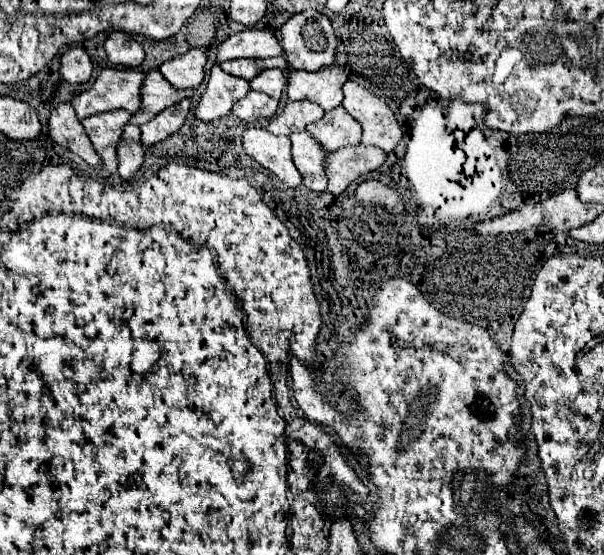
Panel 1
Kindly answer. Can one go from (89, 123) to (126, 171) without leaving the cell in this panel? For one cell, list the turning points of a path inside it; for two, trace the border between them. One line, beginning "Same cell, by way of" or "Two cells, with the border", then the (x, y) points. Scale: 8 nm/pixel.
Two cells, with the border (117, 175), (117, 140), (121, 137), (121, 130), (123, 129), (123, 126), (130, 122)

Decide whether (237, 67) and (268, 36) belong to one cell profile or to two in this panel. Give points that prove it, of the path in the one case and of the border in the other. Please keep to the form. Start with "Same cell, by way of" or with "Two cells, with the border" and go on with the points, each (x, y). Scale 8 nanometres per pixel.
Two cells, with the border (220, 64), (224, 61), (229, 61), (230, 59), (265, 59), (268, 57), (279, 57), (280, 55), (283, 55)

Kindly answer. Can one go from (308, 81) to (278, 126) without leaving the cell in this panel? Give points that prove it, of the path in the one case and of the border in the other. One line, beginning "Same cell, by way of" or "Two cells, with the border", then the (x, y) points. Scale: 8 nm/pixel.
Two cells, with the border (289, 100), (311, 101), (312, 103), (319, 105), (322, 109), (324, 109), (325, 112)

